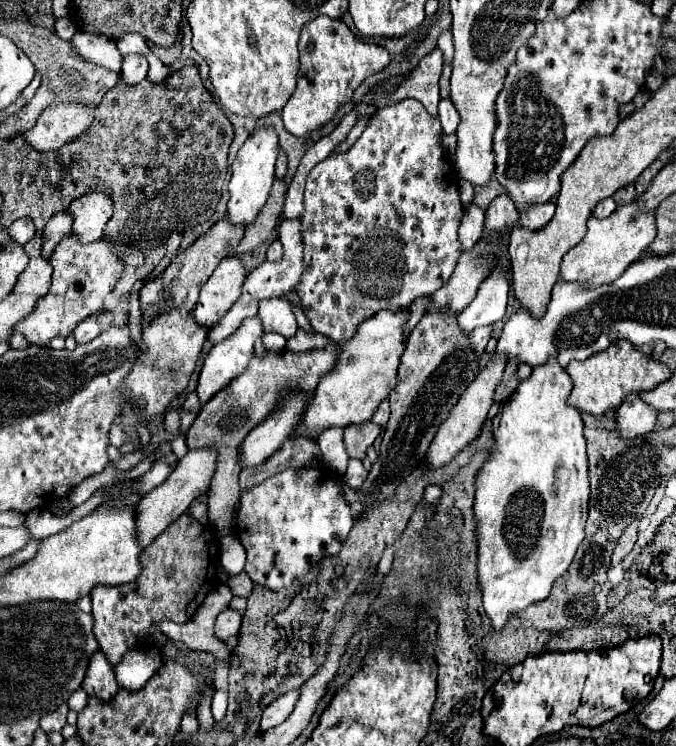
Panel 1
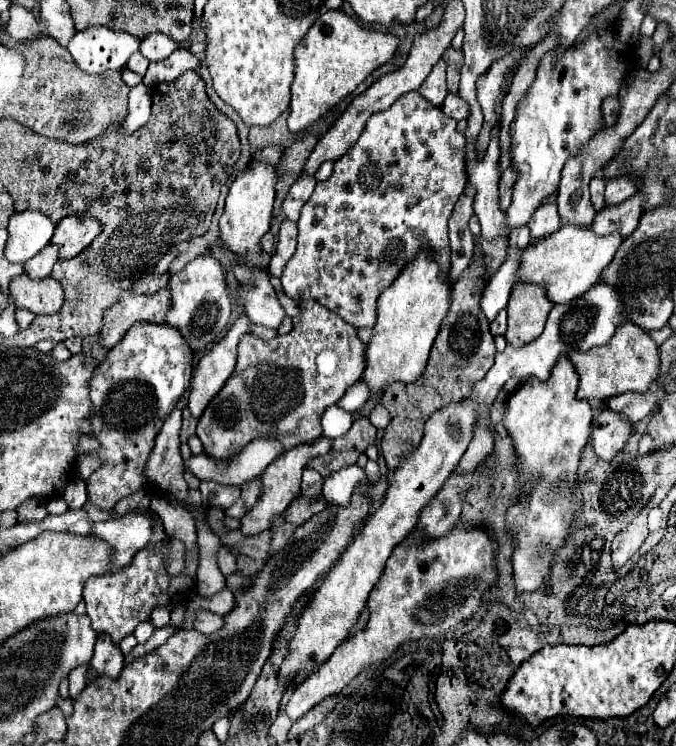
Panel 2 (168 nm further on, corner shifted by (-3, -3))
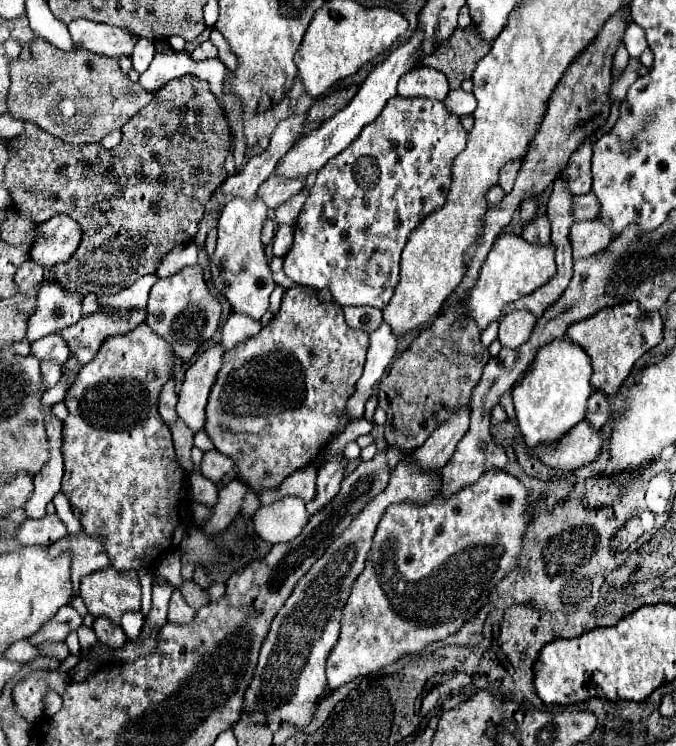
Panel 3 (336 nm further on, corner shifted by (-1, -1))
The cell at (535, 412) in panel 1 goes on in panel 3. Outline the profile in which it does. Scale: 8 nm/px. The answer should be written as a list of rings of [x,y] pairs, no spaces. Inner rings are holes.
[[[568,338],[552,340],[536,352],[530,368],[512,388],[516,422],[530,448],[544,442],[558,442],[584,418],[584,406],[592,394],[590,376],[592,366],[588,354]]]

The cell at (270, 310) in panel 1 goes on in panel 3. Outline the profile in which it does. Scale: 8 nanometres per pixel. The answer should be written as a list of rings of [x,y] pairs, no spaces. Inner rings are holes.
[[[242,198],[228,202],[218,218],[218,242],[214,256],[210,258],[210,278],[214,288],[226,296],[234,312],[244,312],[258,320],[268,310],[268,298],[276,286],[264,256],[264,246],[260,242],[260,230],[266,216],[268,208],[264,208],[258,198],[256,202],[244,202]]]

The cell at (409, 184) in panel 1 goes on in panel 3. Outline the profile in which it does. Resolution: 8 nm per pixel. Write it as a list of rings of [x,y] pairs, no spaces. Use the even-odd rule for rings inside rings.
[[[402,96],[390,98],[388,106],[384,106],[384,114],[380,114],[380,118],[376,118],[376,122],[370,122],[368,126],[364,126],[364,130],[358,134],[358,138],[354,138],[354,142],[346,150],[336,154],[336,158],[332,158],[332,162],[328,162],[328,166],[324,166],[318,172],[316,184],[310,188],[304,210],[298,216],[298,222],[294,228],[294,244],[292,244],[290,252],[284,256],[286,276],[292,278],[296,284],[302,284],[302,286],[328,288],[340,306],[384,308],[390,302],[392,292],[398,284],[398,262],[400,262],[400,254],[408,242],[408,236],[428,214],[432,214],[444,206],[450,184],[452,184],[452,162],[464,148],[466,148],[466,130],[462,128],[460,118],[456,114],[448,112],[442,102],[432,102],[428,98],[402,98]]]

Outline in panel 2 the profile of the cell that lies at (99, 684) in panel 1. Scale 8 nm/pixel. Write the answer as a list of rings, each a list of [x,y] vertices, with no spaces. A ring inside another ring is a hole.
[[[100,634],[88,670],[96,672],[98,676],[108,676],[112,680],[118,680],[122,668],[124,668],[124,656],[120,648],[116,644],[110,644],[110,636]]]

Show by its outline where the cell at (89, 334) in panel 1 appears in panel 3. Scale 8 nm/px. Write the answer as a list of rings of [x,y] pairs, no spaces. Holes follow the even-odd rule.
[[[48,334],[48,336],[44,336],[44,338],[30,344],[30,354],[36,356],[40,362],[52,360],[52,362],[62,366],[68,360],[70,350],[68,350],[66,342],[60,340],[58,334]]]

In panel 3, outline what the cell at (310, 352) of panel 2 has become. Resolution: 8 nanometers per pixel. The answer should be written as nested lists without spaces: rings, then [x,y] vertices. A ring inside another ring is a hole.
[[[294,286],[284,294],[278,314],[260,334],[224,352],[222,368],[208,398],[204,430],[216,450],[236,462],[238,476],[254,492],[278,488],[286,476],[312,464],[322,448],[344,430],[346,402],[362,376],[366,350],[368,334],[350,328],[338,304],[322,302],[312,290]]]

